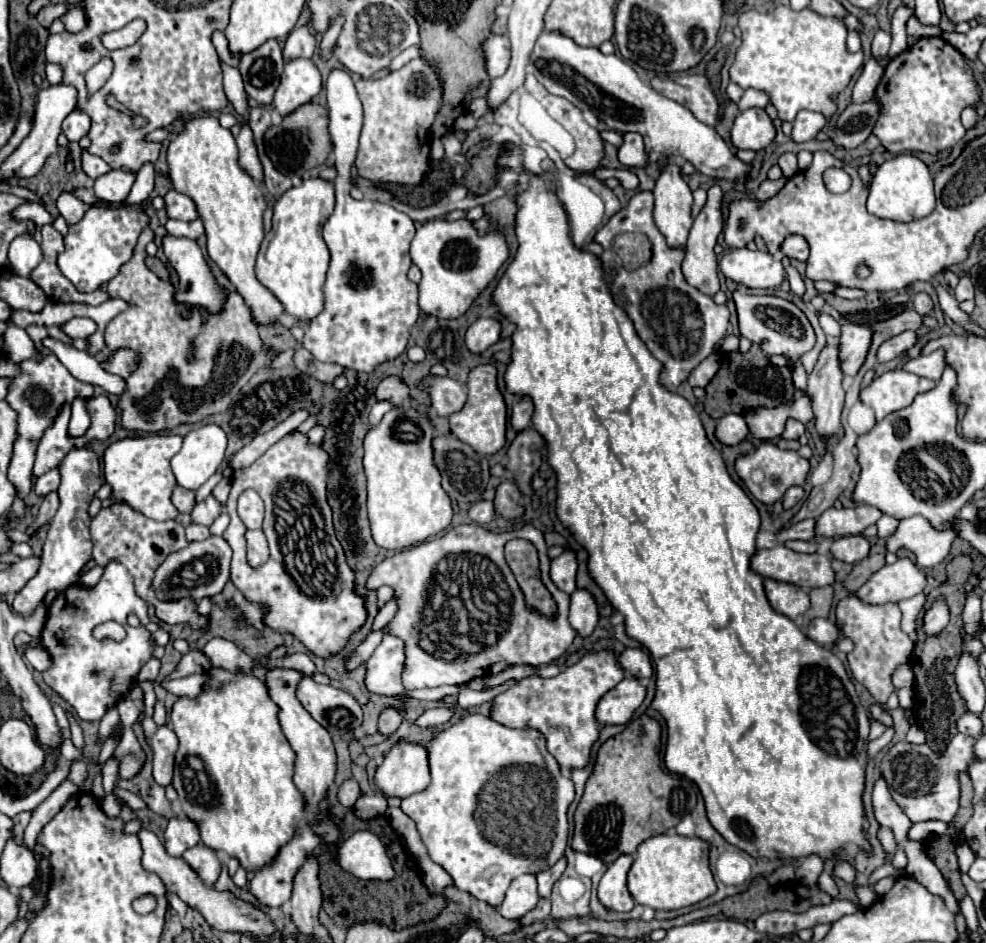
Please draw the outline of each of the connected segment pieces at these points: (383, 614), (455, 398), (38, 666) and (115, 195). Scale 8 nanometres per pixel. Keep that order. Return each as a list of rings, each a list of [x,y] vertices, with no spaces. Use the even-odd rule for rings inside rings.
[[[391,598],[381,610],[379,610],[379,614],[377,614],[377,618],[375,618],[375,622],[373,622],[373,630],[379,630],[379,628],[383,628],[393,616],[395,616],[395,612],[397,612],[397,608],[399,608],[399,602],[395,600],[395,598]]]
[[[449,376],[425,378],[419,386],[429,392],[435,412],[443,418],[459,412],[467,402],[467,388]]]
[[[33,648],[25,652],[25,658],[29,660],[29,664],[37,670],[37,672],[45,672],[47,668],[51,668],[51,654],[43,648]]]
[[[111,170],[109,174],[103,174],[95,180],[95,196],[103,202],[123,202],[133,186],[135,174],[125,170]]]

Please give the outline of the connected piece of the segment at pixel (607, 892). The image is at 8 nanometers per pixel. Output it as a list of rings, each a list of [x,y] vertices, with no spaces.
[[[623,854],[615,862],[609,864],[607,872],[603,874],[599,882],[599,900],[617,912],[627,912],[635,906],[635,900],[631,900],[631,892],[627,892],[627,872],[633,864],[633,856]]]

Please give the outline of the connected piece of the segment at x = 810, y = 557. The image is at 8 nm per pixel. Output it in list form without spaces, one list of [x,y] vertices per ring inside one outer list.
[[[785,546],[757,550],[757,554],[751,558],[751,568],[763,578],[797,584],[805,590],[835,582],[829,554],[799,554]]]

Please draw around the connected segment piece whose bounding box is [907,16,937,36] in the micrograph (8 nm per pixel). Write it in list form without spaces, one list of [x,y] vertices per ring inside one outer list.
[[[913,16],[909,22],[907,22],[907,34],[909,36],[929,36],[929,34],[935,34],[937,28],[927,28],[923,24],[919,24],[919,20]]]

